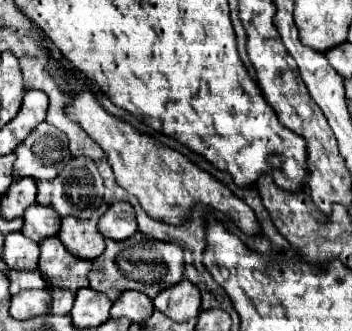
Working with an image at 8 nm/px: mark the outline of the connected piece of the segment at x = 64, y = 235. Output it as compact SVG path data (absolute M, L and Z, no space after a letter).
M104 205L98 209L96 217L92 219L76 219L76 217L64 217L62 229L58 233L58 239L62 245L74 253L80 259L92 261L94 257L100 257L104 251L104 237L98 233L98 217L104 213Z

